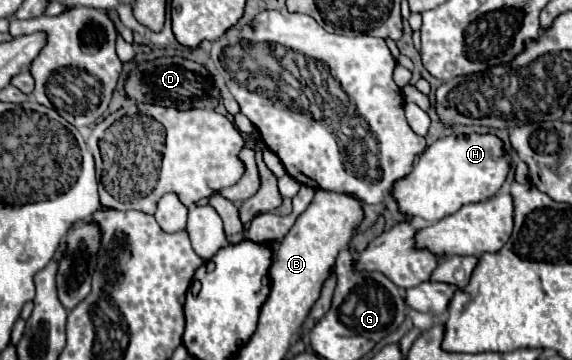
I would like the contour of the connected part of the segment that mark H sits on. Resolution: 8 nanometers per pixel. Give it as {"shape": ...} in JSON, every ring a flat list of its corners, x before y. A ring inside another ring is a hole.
{"shape":[[452,134,430,144,418,158,412,172,392,186,398,210,406,216,420,216,438,222,454,214,464,204,484,202,504,184,510,172,510,156,504,152,500,138,492,134]]}

